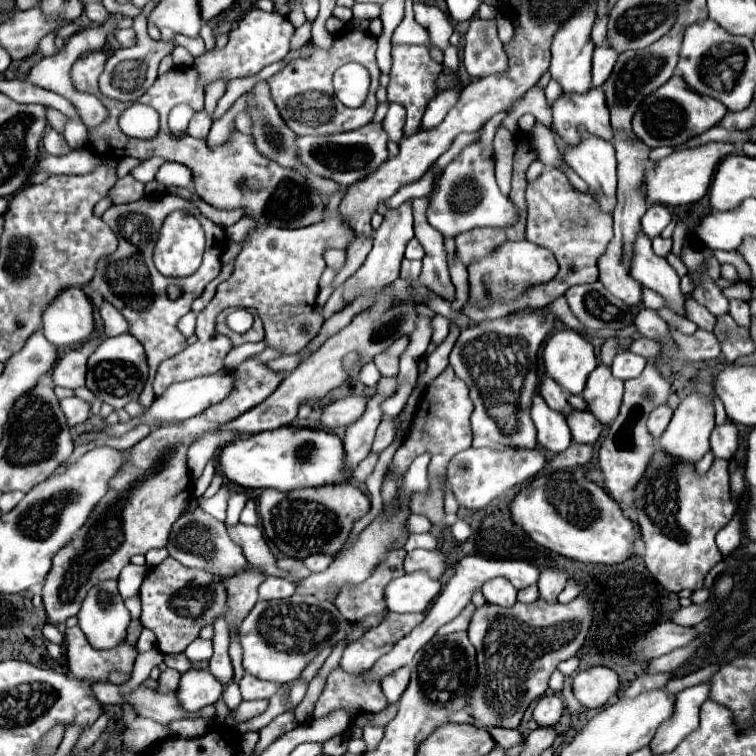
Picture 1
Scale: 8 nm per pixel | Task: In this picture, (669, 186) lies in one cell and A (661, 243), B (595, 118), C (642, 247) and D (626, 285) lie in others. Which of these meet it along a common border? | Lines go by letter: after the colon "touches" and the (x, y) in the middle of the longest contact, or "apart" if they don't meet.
A: apart
B: apart
C: apart
D: touches (644, 197)

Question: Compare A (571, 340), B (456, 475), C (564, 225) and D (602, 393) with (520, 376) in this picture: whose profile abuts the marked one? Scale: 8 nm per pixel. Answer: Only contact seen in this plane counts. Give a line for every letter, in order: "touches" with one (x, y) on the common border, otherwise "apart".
A: touches (543, 344)
B: touches (504, 447)
C: touches (514, 311)
D: apart

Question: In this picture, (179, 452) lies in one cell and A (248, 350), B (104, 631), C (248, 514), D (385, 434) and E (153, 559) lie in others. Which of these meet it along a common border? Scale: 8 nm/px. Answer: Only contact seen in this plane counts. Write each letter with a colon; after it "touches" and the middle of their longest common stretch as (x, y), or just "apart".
A: touches (243, 361)
B: touches (90, 589)
C: apart
D: apart
E: touches (155, 547)

